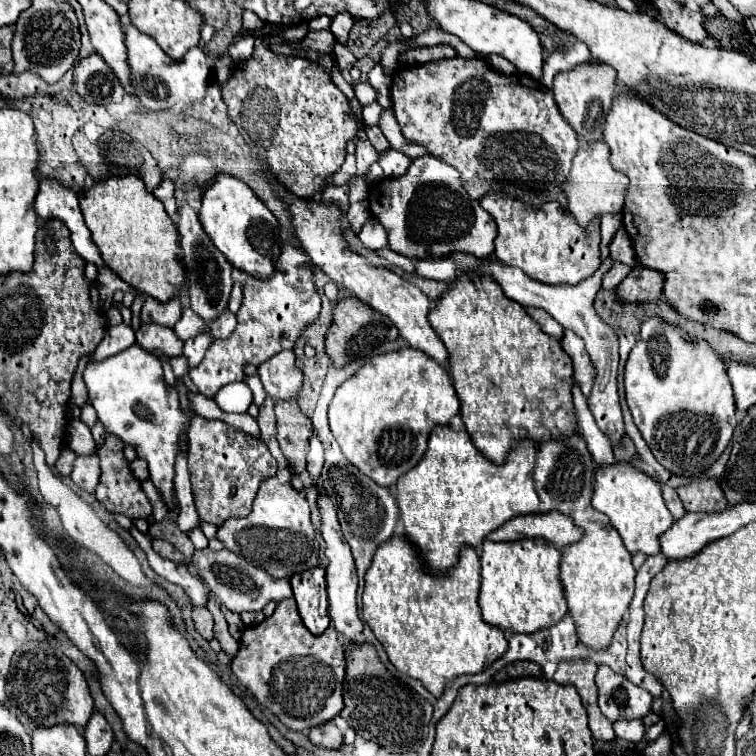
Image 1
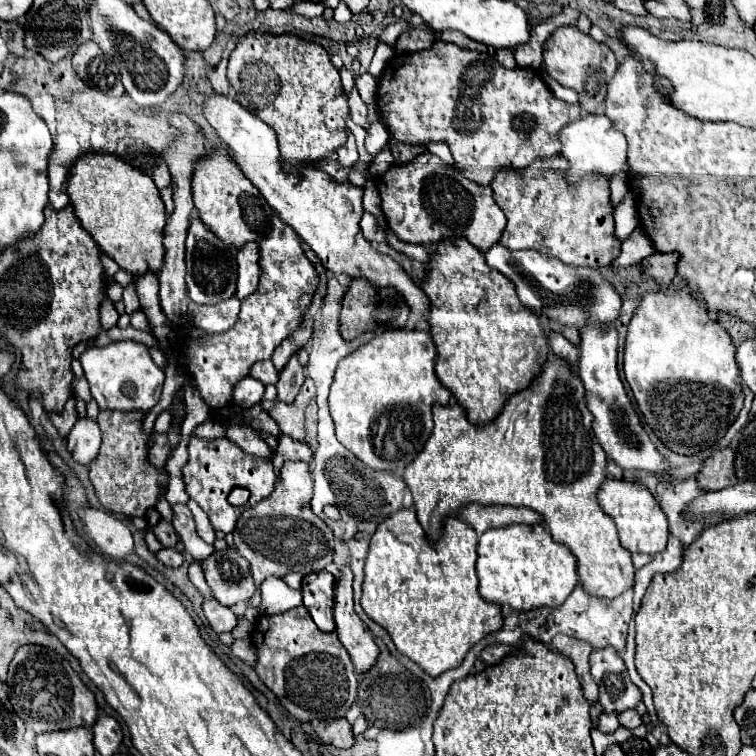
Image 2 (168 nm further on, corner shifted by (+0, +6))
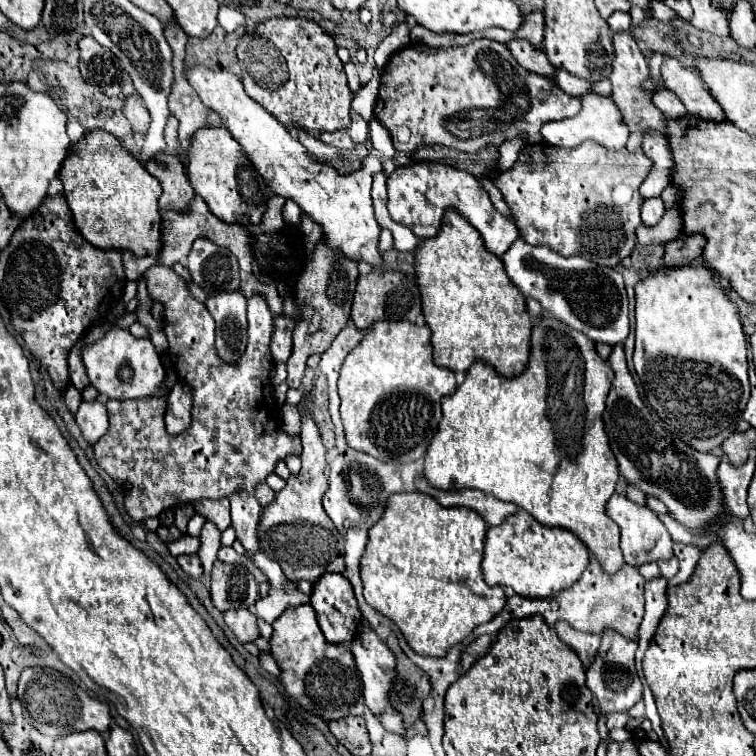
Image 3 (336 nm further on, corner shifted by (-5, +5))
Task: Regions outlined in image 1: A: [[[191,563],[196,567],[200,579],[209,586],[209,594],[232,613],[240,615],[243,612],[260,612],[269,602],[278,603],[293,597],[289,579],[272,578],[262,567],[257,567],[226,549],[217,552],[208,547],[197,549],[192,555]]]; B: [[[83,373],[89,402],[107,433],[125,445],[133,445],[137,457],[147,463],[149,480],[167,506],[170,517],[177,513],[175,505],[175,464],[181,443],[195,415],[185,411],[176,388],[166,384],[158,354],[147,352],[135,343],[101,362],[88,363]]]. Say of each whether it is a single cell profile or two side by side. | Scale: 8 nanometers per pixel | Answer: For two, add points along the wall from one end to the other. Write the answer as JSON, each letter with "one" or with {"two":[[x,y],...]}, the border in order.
{"A":"one","B":"one"}

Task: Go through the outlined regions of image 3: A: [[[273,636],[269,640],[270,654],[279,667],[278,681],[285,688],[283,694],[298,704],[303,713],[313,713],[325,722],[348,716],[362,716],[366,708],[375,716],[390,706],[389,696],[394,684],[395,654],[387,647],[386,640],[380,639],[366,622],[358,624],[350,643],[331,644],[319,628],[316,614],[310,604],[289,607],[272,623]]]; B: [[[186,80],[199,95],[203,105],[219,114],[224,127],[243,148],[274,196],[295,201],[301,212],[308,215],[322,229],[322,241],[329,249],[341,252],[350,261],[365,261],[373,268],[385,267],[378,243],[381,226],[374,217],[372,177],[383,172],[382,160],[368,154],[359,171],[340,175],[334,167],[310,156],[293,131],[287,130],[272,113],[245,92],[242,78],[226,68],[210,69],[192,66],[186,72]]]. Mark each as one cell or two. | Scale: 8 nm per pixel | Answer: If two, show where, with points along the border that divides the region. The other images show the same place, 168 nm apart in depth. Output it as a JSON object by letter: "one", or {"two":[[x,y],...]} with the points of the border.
{"A":{"two":[[349,643],[348,647],[362,680],[362,695],[366,707]]},"B":"one"}

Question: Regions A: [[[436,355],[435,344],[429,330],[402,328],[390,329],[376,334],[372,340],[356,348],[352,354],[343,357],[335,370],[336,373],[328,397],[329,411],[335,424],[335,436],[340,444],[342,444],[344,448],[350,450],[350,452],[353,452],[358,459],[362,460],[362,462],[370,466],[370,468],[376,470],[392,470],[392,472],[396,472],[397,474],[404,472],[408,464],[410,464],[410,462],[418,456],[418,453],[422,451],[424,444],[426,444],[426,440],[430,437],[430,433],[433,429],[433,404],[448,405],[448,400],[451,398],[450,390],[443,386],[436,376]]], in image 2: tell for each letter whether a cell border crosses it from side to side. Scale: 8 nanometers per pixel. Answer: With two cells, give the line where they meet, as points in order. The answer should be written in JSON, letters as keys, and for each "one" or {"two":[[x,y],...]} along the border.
{"A":"one"}

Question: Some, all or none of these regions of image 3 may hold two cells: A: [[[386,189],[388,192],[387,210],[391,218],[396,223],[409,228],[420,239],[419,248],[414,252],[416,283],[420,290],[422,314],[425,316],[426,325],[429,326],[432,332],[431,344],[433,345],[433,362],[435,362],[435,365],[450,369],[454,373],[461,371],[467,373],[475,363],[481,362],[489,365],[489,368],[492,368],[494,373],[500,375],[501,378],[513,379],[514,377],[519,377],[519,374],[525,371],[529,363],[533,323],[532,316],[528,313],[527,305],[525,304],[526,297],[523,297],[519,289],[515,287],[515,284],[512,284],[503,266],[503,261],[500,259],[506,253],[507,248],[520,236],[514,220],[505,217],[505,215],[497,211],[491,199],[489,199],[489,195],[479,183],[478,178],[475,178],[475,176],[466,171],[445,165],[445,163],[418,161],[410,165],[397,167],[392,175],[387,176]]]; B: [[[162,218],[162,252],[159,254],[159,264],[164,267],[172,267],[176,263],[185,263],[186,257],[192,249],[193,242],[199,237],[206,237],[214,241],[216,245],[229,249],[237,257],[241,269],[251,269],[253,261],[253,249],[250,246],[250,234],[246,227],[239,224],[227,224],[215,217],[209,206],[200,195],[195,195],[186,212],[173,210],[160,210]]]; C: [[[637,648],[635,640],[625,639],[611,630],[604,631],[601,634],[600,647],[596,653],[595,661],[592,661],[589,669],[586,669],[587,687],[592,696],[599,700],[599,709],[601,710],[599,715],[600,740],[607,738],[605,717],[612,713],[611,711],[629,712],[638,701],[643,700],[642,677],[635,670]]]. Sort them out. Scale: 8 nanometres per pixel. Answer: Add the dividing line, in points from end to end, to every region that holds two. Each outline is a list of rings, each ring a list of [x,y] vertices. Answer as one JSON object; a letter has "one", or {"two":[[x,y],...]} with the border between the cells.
{"A":{"two":[[420,240],[436,234],[443,214],[452,208],[478,232],[483,244],[499,257]]},"B":"one","C":"one"}

